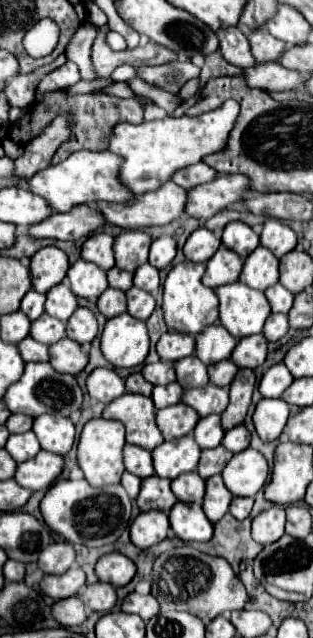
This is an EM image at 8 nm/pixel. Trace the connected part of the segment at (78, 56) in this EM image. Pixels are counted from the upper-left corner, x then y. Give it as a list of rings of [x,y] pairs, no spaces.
[[[89,22],[81,24],[81,28],[75,32],[73,40],[69,42],[69,46],[65,50],[67,58],[79,66],[81,80],[97,80],[99,78],[91,64],[91,46],[93,46],[95,36],[97,36],[97,32]]]

